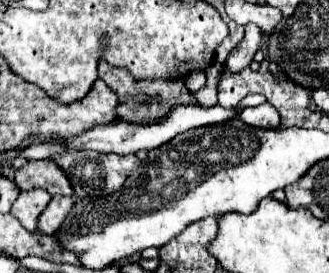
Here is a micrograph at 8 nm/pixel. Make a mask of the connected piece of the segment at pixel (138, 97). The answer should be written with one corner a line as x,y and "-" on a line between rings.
100,60
98,74
114,92
118,92
122,100
122,108
118,110
118,116
122,120
130,120
130,122
154,120
154,116
166,116
166,112
170,110
170,104
194,104
182,80
134,80
126,70
122,68
118,70
110,66
106,60

